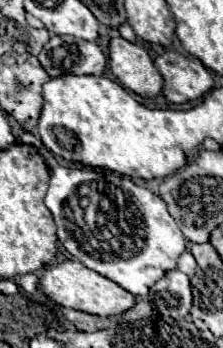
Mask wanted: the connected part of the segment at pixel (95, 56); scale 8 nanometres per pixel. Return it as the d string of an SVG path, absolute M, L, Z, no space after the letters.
M51 35L39 53L41 67L49 77L59 75L103 75L105 55L97 43L75 37Z

